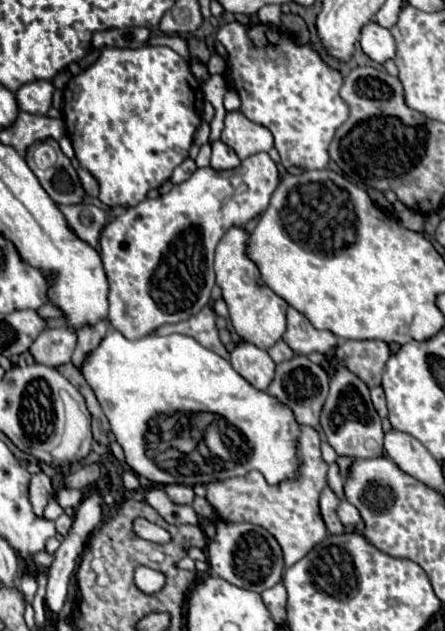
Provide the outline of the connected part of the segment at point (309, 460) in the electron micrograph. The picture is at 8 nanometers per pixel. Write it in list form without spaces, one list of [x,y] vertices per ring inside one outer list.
[[[302,427],[300,457],[302,457],[300,477],[282,481],[278,485],[268,485],[260,471],[250,471],[244,477],[232,477],[226,481],[206,485],[206,499],[220,519],[262,525],[270,535],[276,537],[284,551],[286,567],[292,567],[296,561],[300,561],[310,549],[314,549],[314,545],[318,545],[328,535],[326,523],[322,521],[318,509],[320,493],[328,485],[326,481],[328,463],[320,455],[320,439],[312,427]]]

